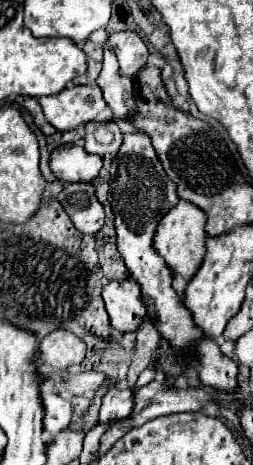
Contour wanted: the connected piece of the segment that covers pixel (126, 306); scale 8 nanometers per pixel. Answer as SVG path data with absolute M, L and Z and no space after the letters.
M132 277L104 285L102 299L106 303L110 323L118 331L136 331L144 321L144 299L140 295L140 285Z

